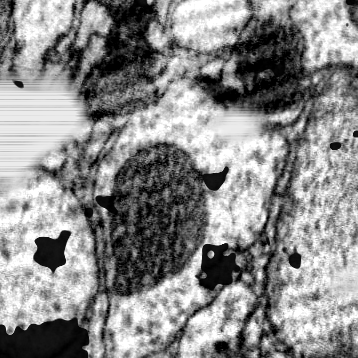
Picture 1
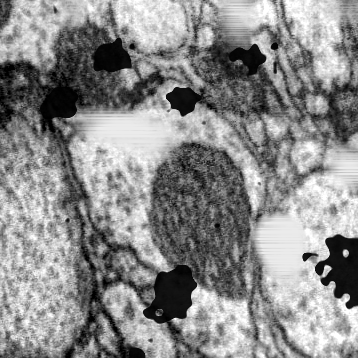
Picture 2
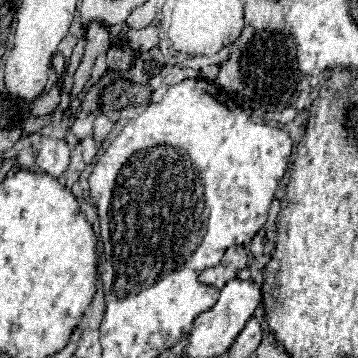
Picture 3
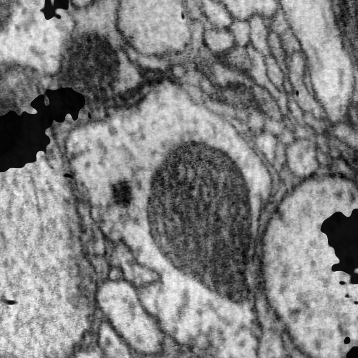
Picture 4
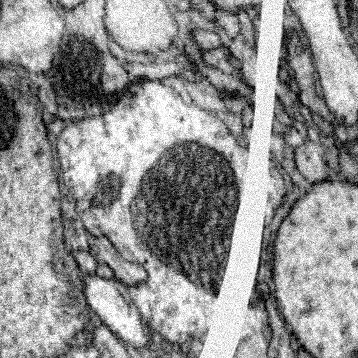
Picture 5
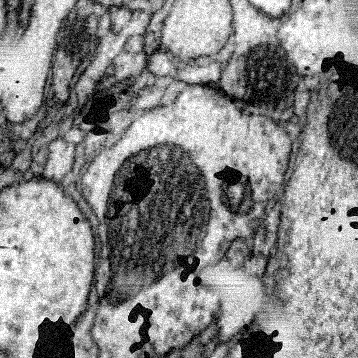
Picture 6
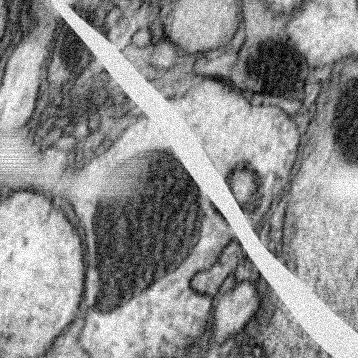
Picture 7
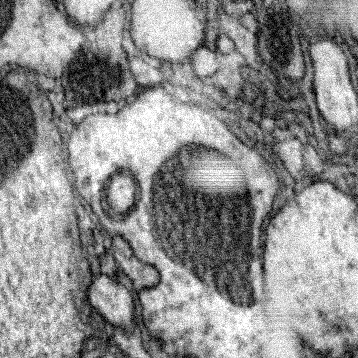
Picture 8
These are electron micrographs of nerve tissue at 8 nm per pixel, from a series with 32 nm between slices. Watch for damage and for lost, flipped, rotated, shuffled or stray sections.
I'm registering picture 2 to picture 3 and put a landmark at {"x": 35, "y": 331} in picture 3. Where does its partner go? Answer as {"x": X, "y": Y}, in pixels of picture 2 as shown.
{"x": 322, "y": 331}

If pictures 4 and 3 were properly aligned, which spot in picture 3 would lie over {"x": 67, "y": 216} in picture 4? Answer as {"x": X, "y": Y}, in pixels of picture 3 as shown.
{"x": 290, "y": 216}

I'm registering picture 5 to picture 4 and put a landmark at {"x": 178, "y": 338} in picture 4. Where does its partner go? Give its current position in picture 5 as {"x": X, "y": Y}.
{"x": 170, "y": 336}

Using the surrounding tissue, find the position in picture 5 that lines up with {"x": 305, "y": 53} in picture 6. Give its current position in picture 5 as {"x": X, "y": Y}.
{"x": 42, "y": 50}

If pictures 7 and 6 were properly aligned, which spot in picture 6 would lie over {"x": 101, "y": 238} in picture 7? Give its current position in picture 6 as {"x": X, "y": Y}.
{"x": 112, "y": 229}

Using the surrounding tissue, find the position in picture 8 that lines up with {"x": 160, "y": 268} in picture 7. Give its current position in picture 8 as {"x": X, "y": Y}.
{"x": 188, "y": 261}

